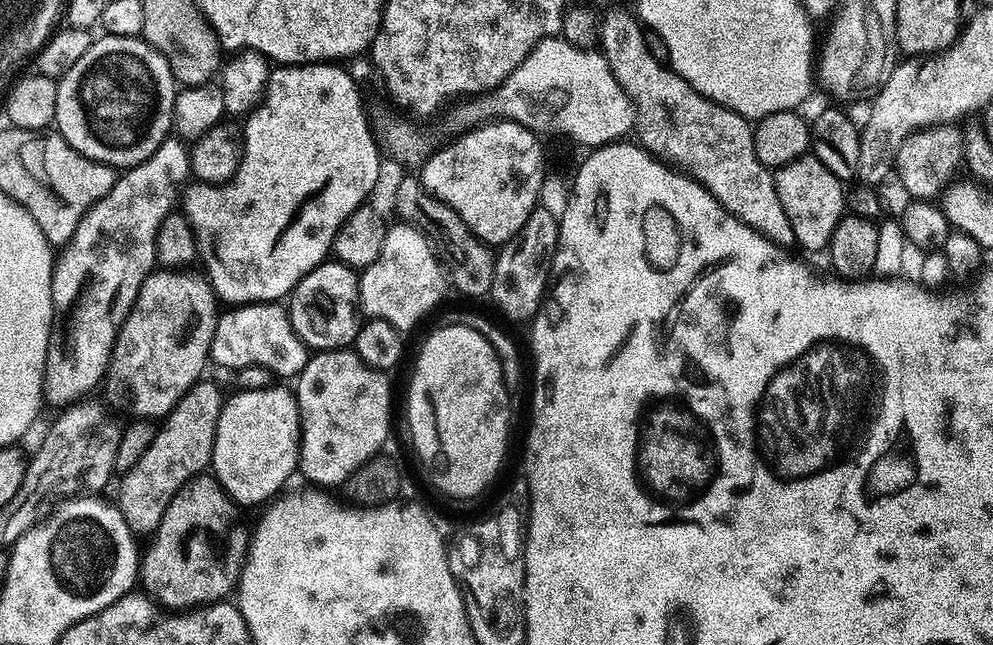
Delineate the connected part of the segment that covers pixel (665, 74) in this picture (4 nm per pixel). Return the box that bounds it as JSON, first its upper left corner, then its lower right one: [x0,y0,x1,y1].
[598,6,797,250]

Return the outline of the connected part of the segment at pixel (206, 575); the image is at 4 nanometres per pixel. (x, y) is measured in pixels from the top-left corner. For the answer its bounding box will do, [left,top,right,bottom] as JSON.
[138,474,250,610]

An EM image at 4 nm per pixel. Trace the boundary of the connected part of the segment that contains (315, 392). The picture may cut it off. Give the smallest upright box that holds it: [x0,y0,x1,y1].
[294,348,392,490]

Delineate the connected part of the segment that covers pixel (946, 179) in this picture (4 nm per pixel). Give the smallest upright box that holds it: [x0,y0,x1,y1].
[894,123,965,201]

